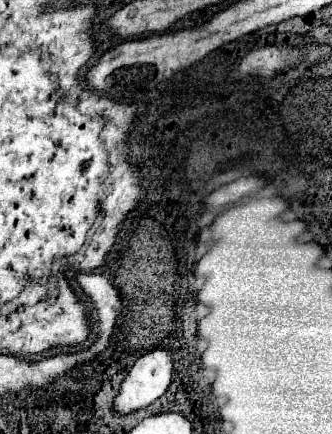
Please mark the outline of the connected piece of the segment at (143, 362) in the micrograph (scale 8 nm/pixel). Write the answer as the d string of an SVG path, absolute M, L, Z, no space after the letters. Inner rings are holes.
M154 348L140 356L120 386L120 394L114 400L114 410L118 414L130 414L158 400L172 382L172 356L172 350L164 348Z

